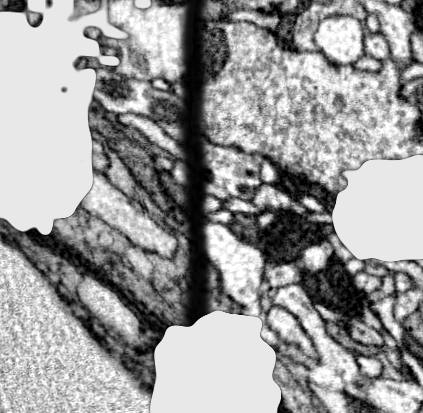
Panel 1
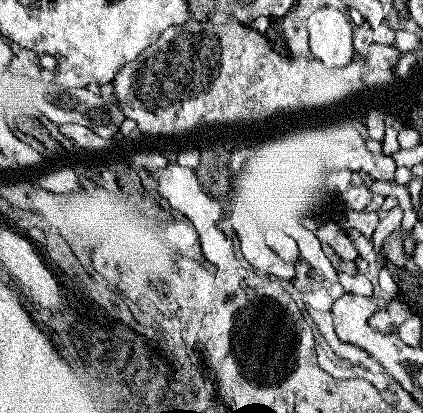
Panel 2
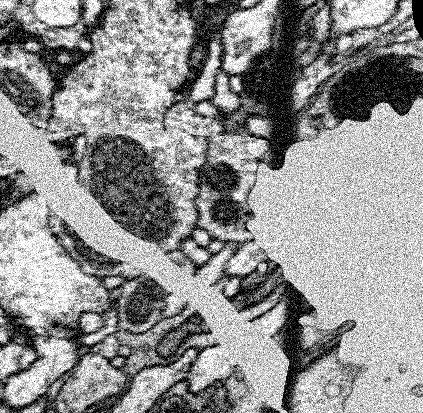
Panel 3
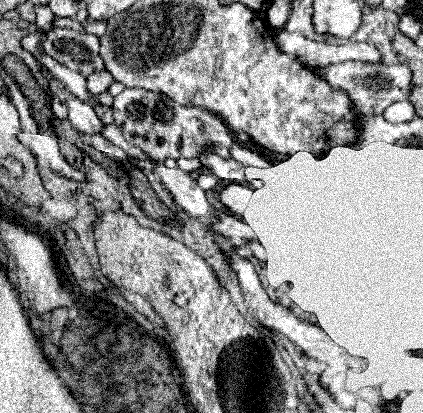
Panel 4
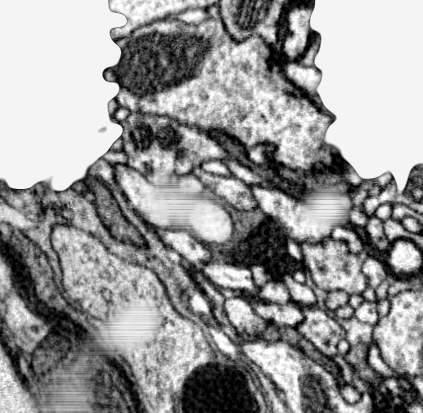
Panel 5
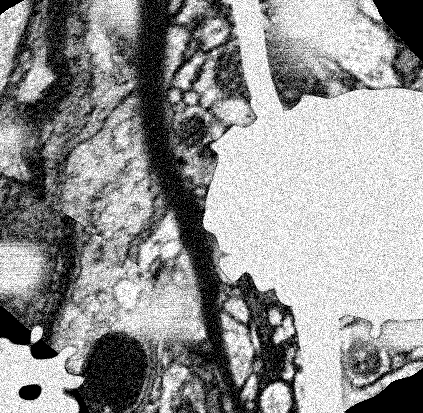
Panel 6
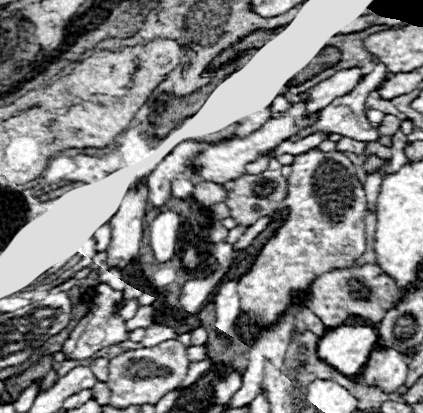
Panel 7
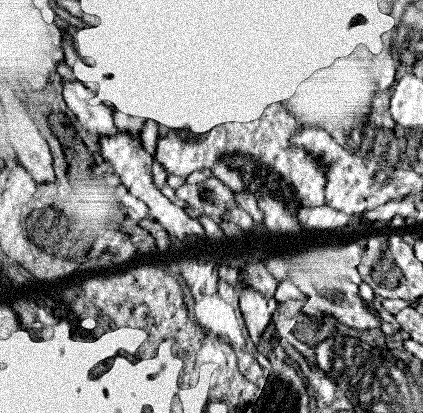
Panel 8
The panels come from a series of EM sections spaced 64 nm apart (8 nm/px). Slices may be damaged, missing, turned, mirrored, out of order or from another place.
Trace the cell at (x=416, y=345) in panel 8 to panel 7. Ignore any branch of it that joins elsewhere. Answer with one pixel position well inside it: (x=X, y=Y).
(x=24, y=401)

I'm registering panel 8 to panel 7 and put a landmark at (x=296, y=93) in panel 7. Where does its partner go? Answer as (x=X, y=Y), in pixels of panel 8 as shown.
(x=108, y=171)

